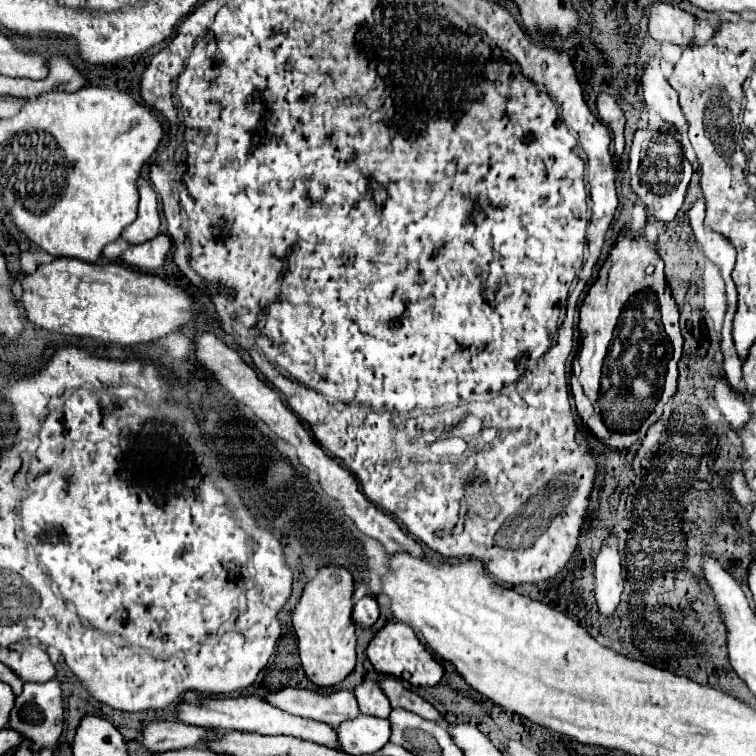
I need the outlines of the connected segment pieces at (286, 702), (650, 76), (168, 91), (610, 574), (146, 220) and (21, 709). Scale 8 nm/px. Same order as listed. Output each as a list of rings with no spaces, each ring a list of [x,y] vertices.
[[[282,688],[278,692],[266,694],[264,700],[288,714],[312,718],[312,720],[330,724],[332,728],[360,714],[358,702],[354,694],[348,690],[326,694],[318,690],[308,690],[308,688]]]
[[[654,56],[648,58],[648,62],[644,66],[644,72],[640,76],[640,82],[642,82],[644,102],[648,106],[652,106],[670,128],[680,130],[686,124],[686,118],[680,110],[676,90],[664,78],[664,74],[660,70],[660,64]]]
[[[196,24],[196,28],[180,28],[178,36],[152,58],[150,66],[142,76],[142,98],[148,106],[158,106],[158,112],[164,114],[170,124],[178,120],[174,106],[174,82],[182,72],[184,60],[192,54],[194,40],[202,34],[204,28]]]
[[[616,536],[602,542],[600,552],[594,556],[596,576],[596,600],[604,616],[612,616],[622,594],[622,558],[616,544]]]
[[[140,184],[140,186],[138,186],[138,192],[140,192],[138,218],[134,220],[134,224],[130,224],[130,226],[122,232],[122,238],[124,238],[128,244],[142,244],[142,242],[148,242],[148,240],[156,238],[158,228],[160,228],[156,192],[154,192],[152,186],[148,186],[148,184]]]
[[[48,680],[44,684],[24,684],[24,690],[20,696],[16,696],[14,700],[14,708],[12,708],[12,716],[8,726],[16,732],[20,732],[22,738],[28,738],[32,742],[30,748],[52,748],[60,734],[62,734],[62,726],[64,726],[64,708],[62,708],[62,690],[60,690],[60,682],[58,680]]]

